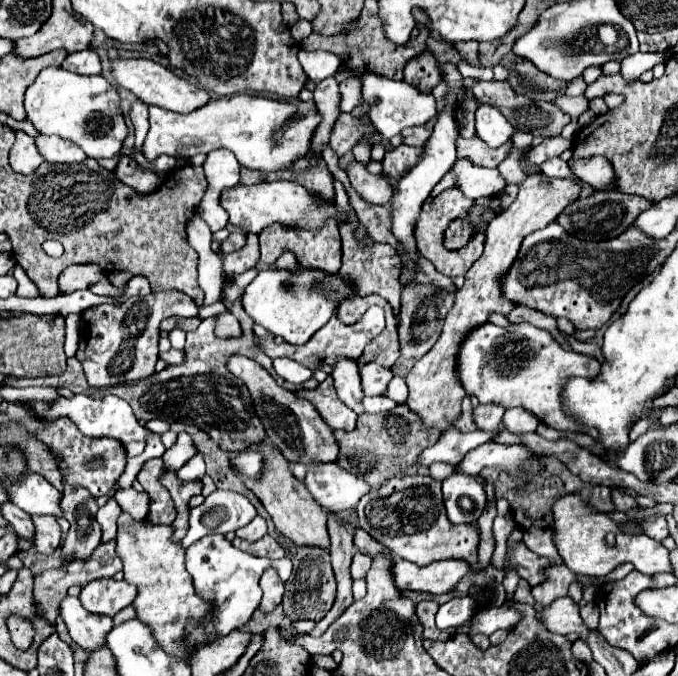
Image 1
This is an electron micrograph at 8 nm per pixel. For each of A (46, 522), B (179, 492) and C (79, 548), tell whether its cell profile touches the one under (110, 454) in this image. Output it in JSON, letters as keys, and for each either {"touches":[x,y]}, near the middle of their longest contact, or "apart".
{"A":"apart","B":"apart","C":{"touches":[80,486]}}

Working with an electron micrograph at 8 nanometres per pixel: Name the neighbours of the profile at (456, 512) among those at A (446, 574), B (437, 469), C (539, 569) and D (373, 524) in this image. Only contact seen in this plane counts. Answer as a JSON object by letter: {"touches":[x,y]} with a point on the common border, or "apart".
{"A":"apart","B":{"touches":[450,475]},"C":"apart","D":{"touches":[446,513]}}

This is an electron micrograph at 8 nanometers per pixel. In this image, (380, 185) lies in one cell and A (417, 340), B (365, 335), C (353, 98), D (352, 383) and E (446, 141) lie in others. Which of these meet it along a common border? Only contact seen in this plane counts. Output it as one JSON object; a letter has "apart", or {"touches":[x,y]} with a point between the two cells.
{"A":"apart","B":"apart","C":"apart","D":"apart","E":{"touches":[391,196]}}

